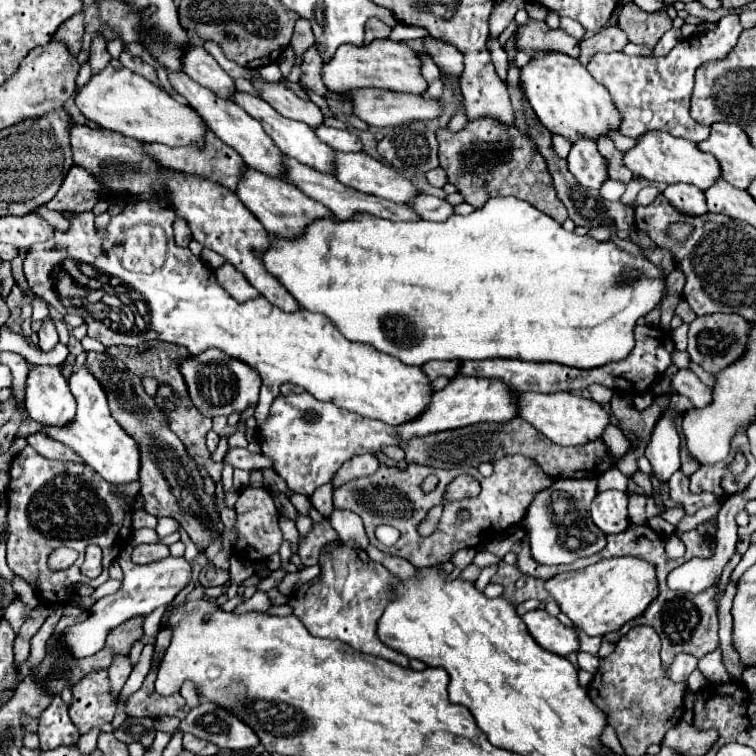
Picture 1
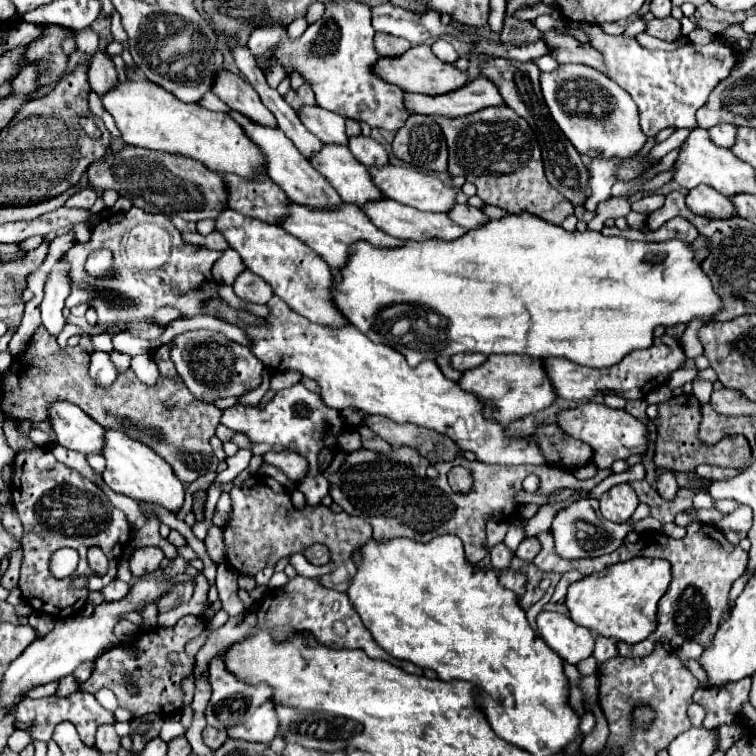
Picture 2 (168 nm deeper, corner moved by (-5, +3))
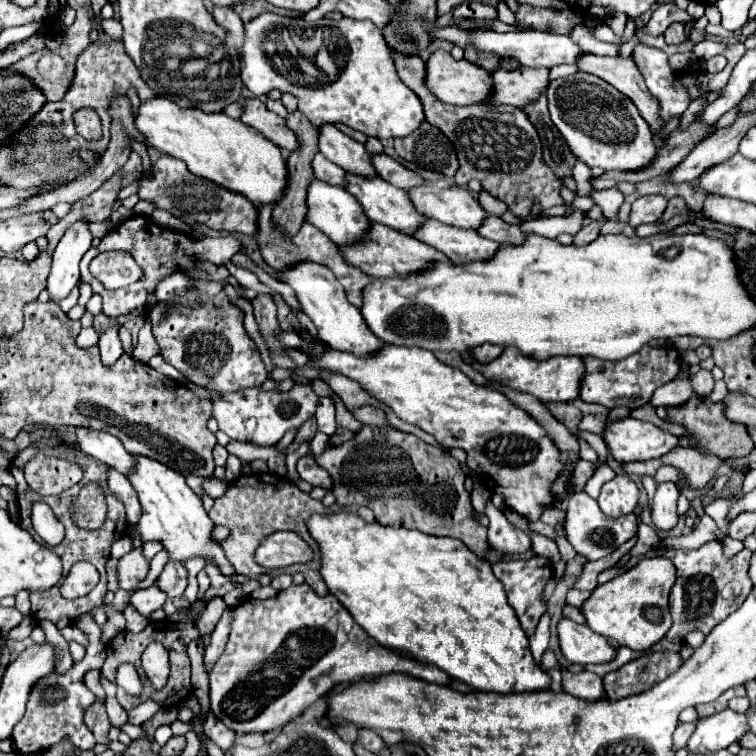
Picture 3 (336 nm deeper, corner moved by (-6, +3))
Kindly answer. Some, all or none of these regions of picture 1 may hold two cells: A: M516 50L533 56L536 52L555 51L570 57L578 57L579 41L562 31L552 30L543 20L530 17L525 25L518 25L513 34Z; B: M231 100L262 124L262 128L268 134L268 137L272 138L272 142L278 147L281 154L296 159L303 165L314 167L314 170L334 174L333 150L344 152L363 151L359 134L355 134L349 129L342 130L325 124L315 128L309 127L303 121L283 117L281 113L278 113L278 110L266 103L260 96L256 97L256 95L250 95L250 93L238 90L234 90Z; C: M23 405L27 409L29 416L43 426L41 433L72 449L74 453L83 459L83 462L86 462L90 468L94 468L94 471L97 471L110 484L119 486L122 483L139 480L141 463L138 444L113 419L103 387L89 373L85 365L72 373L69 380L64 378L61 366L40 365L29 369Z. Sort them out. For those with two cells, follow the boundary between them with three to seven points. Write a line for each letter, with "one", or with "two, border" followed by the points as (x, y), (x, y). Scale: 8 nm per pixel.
A: one
B: two, border (314, 128), (313, 132), (332, 150)
C: two, border (69, 380), (68, 387), (76, 404), (73, 416), (64, 425), (43, 426)

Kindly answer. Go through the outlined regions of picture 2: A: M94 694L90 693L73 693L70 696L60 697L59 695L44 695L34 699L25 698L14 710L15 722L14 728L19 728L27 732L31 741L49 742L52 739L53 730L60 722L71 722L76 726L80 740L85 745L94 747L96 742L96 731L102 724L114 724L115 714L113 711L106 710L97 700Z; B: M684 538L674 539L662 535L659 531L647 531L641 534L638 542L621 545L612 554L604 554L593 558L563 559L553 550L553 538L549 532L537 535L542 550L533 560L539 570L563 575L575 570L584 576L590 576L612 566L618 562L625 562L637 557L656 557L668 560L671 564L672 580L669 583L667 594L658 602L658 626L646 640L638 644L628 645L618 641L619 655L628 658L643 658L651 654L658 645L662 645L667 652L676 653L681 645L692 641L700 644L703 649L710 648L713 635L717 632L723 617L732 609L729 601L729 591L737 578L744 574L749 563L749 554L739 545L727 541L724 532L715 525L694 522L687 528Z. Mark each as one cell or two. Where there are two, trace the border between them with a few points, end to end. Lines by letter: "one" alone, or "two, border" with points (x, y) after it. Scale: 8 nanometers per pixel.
A: one
B: one

